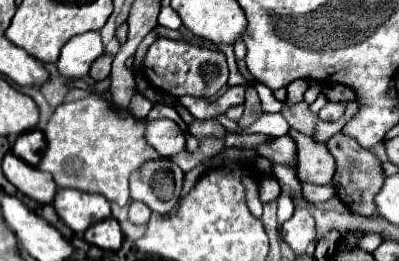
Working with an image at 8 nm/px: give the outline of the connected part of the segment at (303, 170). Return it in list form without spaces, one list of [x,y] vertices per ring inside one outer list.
[[[291,130],[289,136],[295,138],[299,148],[297,178],[313,184],[331,184],[331,178],[335,174],[335,158],[331,152],[327,152],[327,144],[321,144],[297,130]]]

